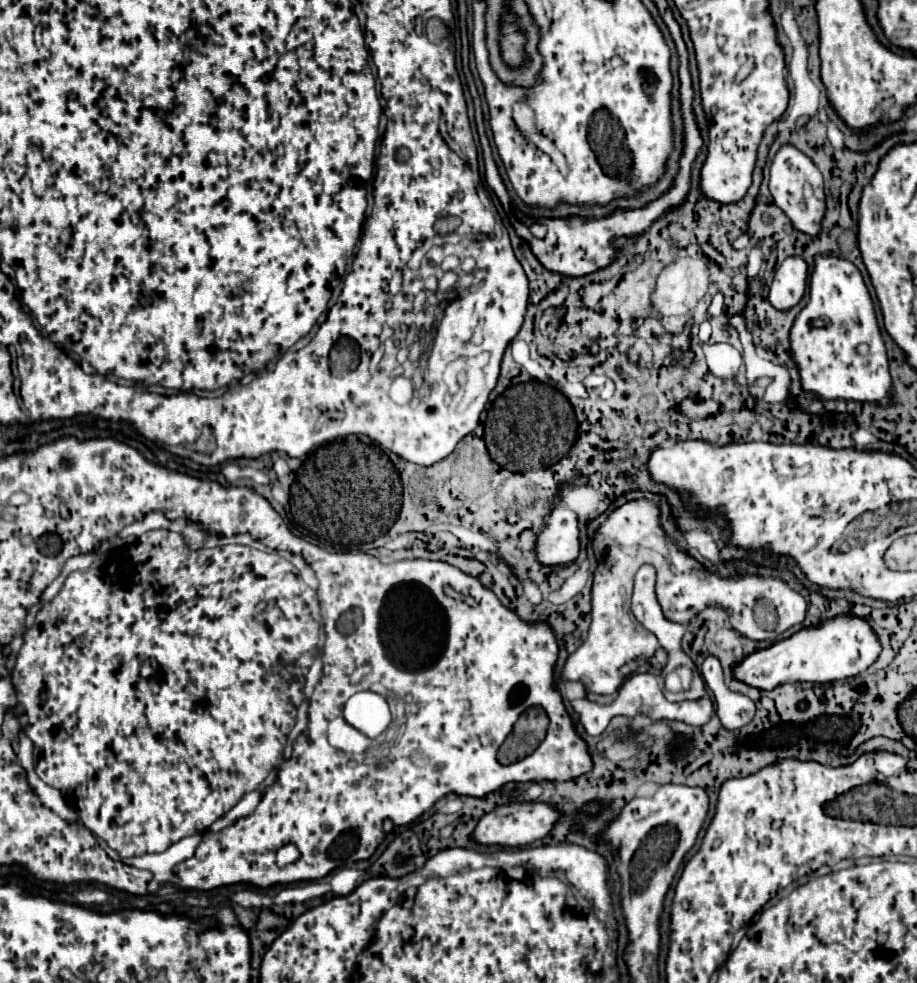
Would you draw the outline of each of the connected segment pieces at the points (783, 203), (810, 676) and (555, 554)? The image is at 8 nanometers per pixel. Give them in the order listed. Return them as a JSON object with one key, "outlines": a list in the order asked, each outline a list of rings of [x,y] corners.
{"outlines":[[[[784,145],[774,157],[770,167],[770,193],[774,197],[774,203],[788,215],[794,229],[810,237],[816,237],[822,233],[822,219],[826,213],[826,195],[824,195],[822,175],[818,167],[794,145]]],[[[842,613],[832,619],[820,621],[818,625],[804,627],[788,639],[772,643],[768,649],[760,649],[746,655],[732,669],[732,677],[760,691],[772,691],[774,687],[788,681],[832,683],[838,679],[856,677],[866,671],[878,659],[880,651],[880,639],[872,631],[870,623],[864,617]]],[[[560,501],[548,515],[546,527],[542,527],[538,537],[538,561],[542,565],[562,565],[574,561],[580,551],[578,543],[578,521],[568,515],[568,511],[556,511]]]]}

